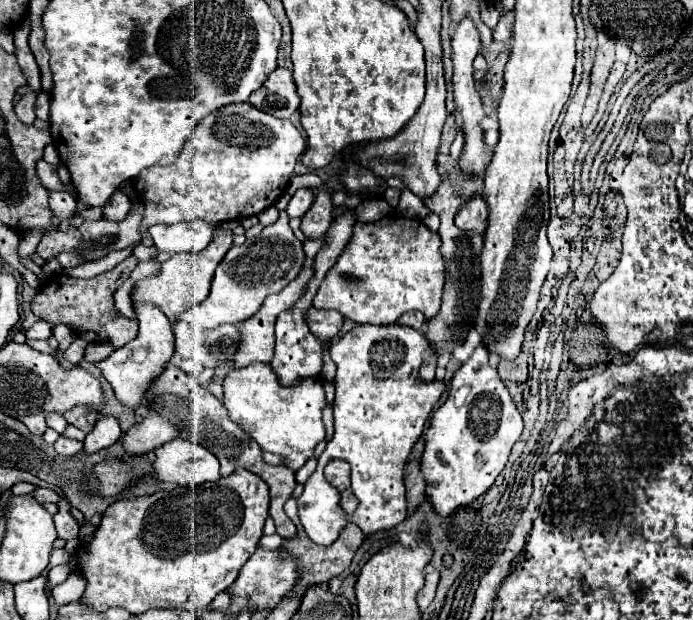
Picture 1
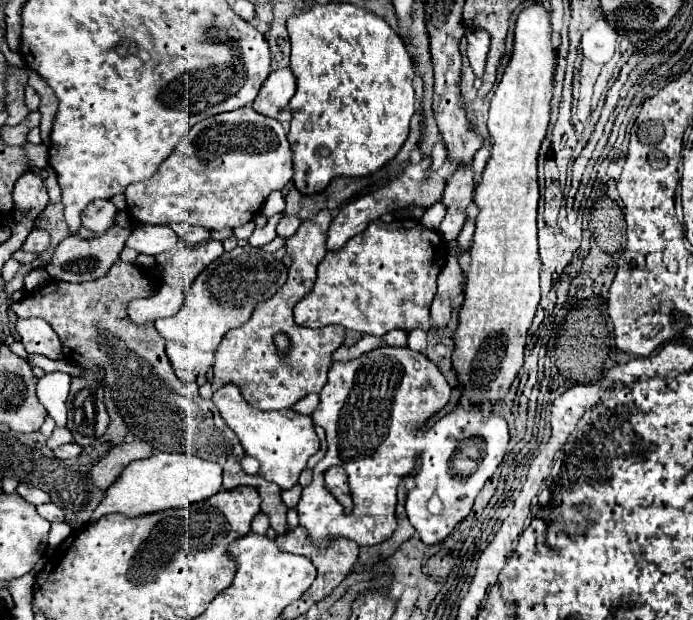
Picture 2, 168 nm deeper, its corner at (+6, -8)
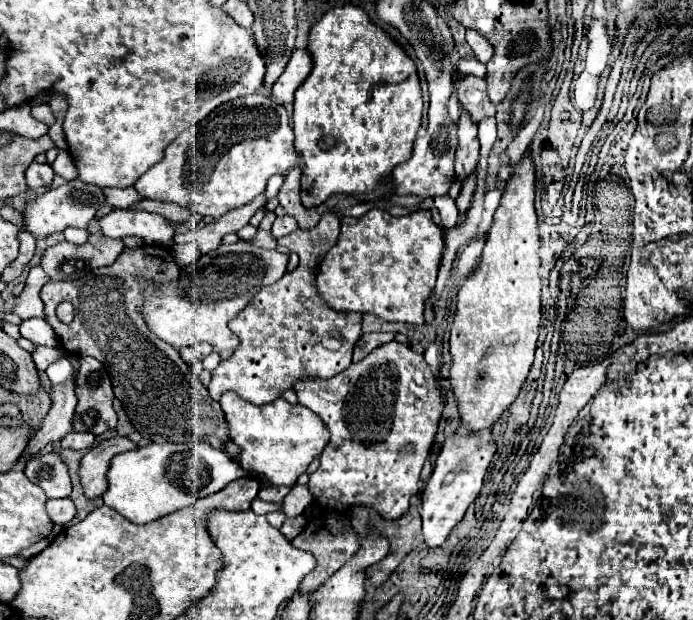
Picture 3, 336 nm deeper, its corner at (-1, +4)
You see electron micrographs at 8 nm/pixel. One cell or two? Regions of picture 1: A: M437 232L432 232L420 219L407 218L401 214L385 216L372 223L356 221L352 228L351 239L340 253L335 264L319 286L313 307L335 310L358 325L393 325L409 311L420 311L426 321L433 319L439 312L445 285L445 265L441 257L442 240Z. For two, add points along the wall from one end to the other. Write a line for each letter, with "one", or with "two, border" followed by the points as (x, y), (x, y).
A: one

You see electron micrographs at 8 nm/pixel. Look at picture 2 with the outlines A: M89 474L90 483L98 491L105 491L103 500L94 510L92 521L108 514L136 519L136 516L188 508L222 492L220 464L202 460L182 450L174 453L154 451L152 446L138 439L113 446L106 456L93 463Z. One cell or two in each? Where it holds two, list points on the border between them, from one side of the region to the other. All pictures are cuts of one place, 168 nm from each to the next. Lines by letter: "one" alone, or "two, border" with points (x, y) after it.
A: two, border (154, 453), (131, 461), (116, 476), (105, 491)

